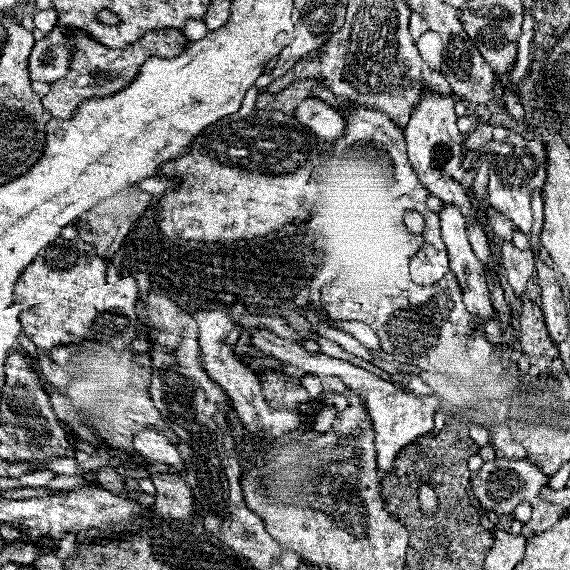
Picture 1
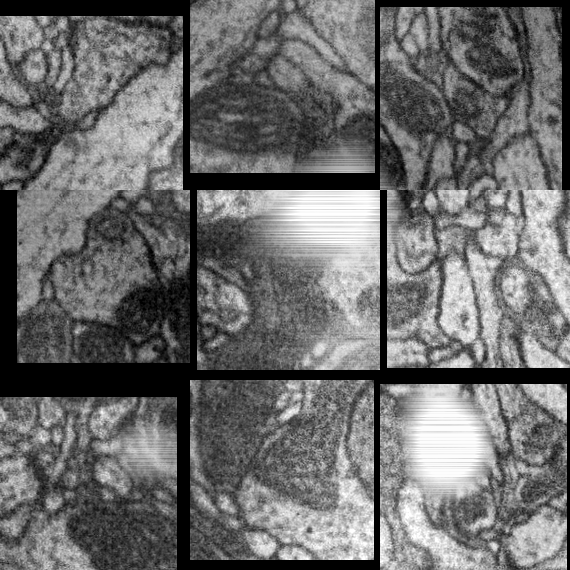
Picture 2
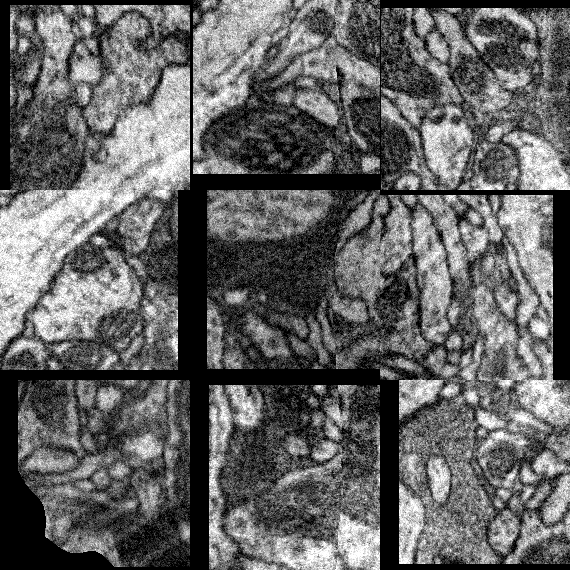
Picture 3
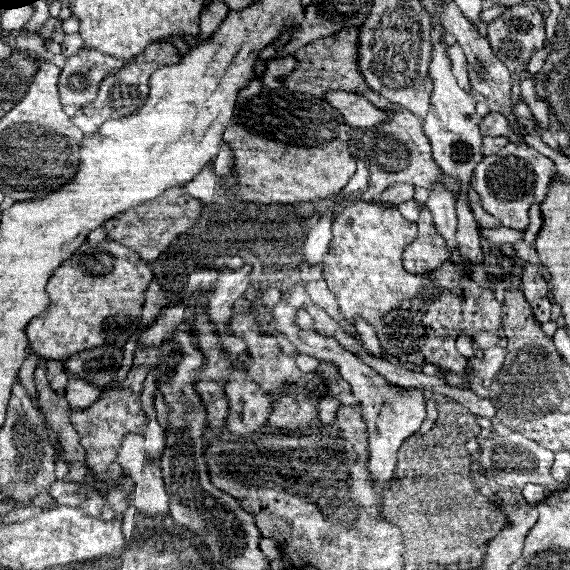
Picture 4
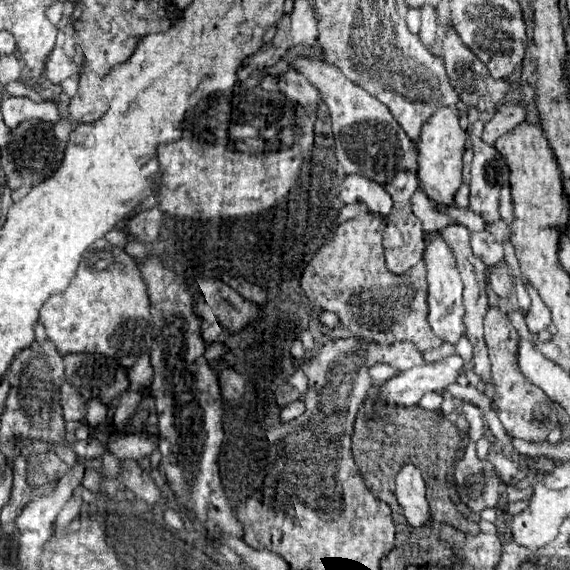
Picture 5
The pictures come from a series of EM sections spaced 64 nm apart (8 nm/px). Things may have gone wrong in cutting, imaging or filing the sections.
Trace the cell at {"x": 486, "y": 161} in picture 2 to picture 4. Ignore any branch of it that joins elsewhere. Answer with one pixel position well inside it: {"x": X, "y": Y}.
{"x": 489, "y": 145}

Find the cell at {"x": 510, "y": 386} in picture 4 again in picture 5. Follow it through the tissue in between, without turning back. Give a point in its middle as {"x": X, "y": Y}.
{"x": 522, "y": 409}

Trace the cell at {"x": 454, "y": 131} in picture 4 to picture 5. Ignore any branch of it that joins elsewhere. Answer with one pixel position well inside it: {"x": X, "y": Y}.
{"x": 441, "y": 141}

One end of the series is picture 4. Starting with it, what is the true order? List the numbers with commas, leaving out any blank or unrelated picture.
4, 1, 3, 5, 2

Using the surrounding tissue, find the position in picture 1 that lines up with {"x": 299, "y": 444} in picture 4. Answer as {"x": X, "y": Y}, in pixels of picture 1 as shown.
{"x": 313, "y": 457}

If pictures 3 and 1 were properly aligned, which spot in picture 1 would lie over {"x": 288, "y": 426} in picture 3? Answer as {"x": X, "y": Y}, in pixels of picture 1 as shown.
{"x": 286, "y": 401}

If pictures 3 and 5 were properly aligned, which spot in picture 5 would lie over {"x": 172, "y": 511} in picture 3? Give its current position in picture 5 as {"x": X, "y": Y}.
{"x": 178, "y": 514}

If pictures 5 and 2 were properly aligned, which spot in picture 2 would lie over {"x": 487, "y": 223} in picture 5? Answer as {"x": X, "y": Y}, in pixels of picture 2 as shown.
{"x": 500, "y": 223}

